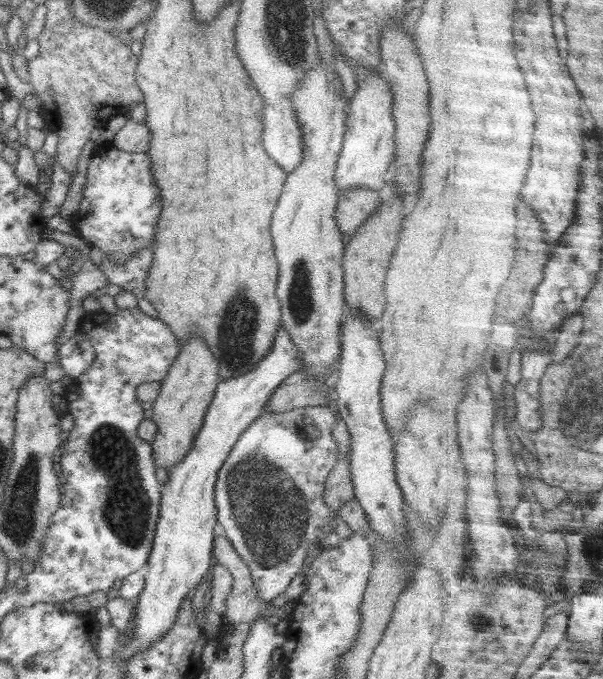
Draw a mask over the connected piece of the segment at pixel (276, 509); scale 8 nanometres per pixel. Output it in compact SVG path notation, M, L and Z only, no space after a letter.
M330 404L297 408L288 412L262 413L232 447L228 459L217 472L215 503L217 521L234 550L250 569L258 596L271 603L284 594L297 574L320 552L319 541L327 524L335 520L333 510L324 500L325 480L338 460L338 445L333 439L337 414Z

